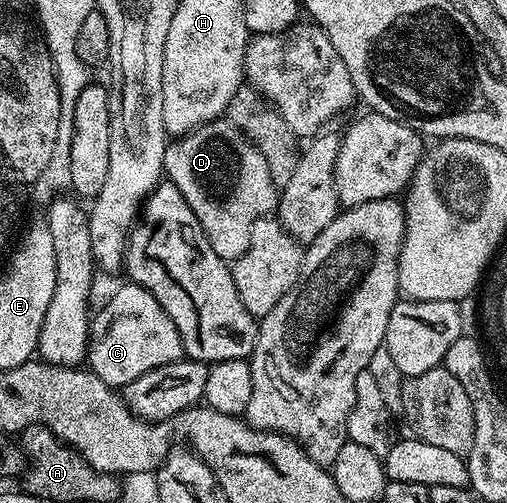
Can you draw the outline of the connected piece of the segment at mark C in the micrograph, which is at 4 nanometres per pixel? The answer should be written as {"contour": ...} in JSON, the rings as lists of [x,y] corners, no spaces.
{"contour":[[[126,283],[103,305],[103,310],[94,314],[89,338],[89,368],[107,385],[122,387],[133,383],[145,371],[153,371],[162,365],[168,365],[184,356],[183,340],[165,307],[157,303],[157,299],[145,287],[134,283]]]}

